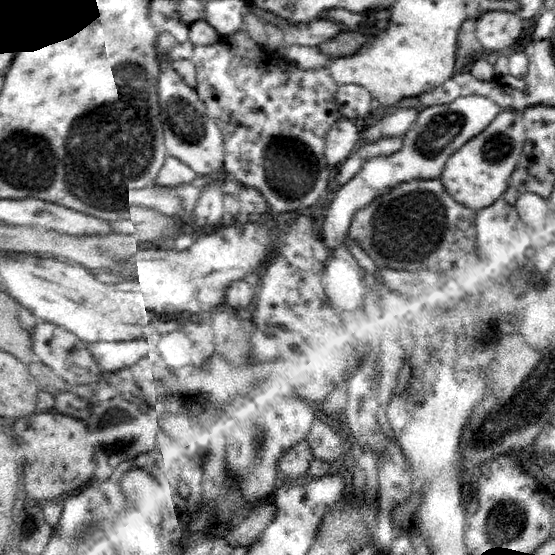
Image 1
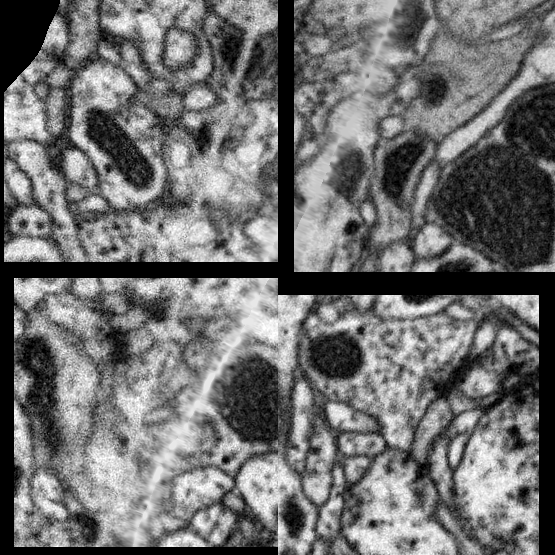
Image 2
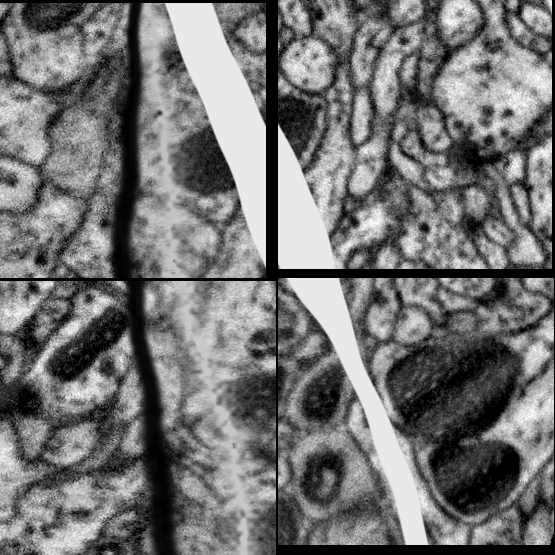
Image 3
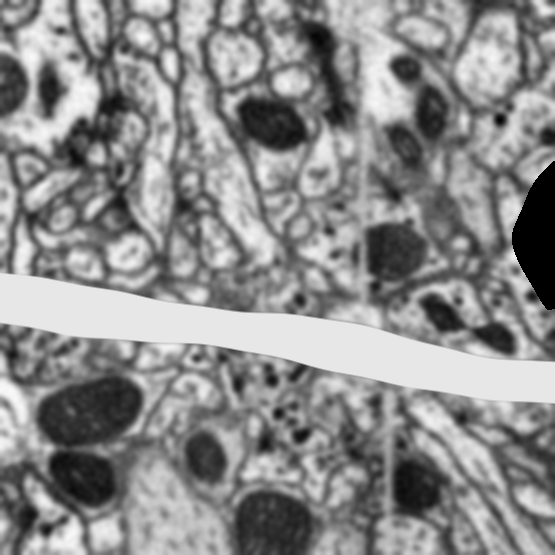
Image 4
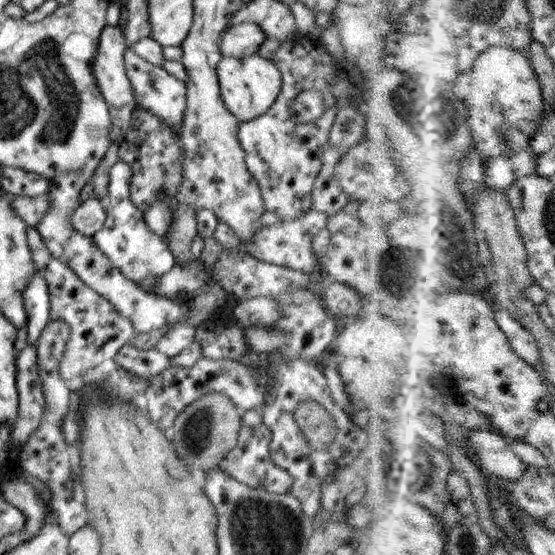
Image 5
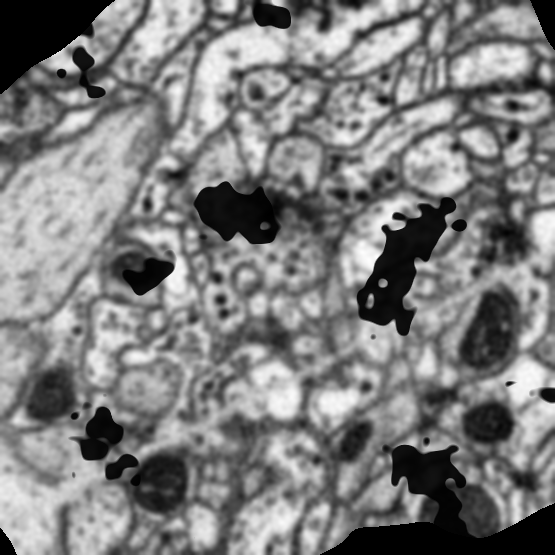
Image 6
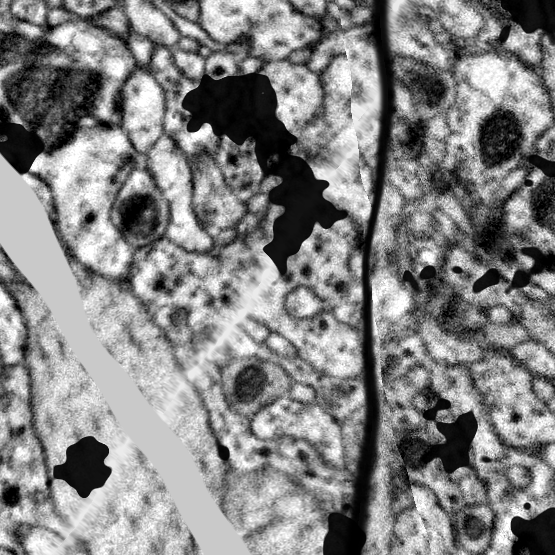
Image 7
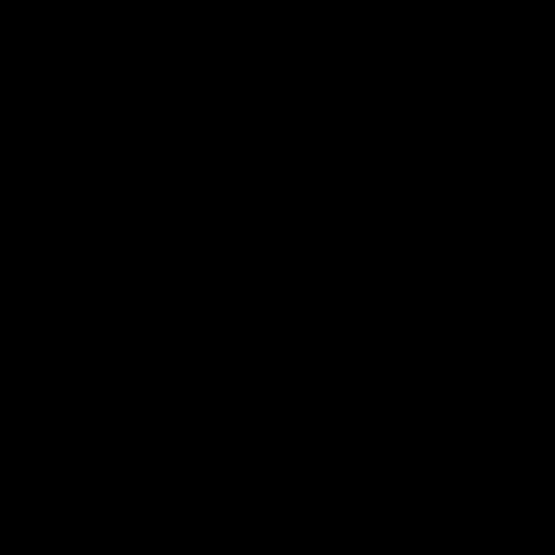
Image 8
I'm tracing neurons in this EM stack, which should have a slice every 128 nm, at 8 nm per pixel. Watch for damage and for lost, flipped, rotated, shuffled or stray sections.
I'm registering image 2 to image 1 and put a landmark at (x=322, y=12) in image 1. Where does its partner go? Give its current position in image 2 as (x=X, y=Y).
(x=456, y=463)

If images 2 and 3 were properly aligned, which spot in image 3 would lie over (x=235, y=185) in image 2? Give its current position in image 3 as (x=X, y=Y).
(x=156, y=349)

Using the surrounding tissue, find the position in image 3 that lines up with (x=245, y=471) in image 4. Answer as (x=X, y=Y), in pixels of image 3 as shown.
(x=289, y=467)

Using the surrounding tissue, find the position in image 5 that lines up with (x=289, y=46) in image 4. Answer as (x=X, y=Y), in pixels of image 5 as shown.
(x=300, y=67)

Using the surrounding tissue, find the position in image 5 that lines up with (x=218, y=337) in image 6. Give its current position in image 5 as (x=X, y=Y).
(x=303, y=364)

